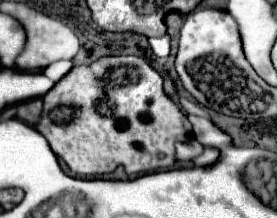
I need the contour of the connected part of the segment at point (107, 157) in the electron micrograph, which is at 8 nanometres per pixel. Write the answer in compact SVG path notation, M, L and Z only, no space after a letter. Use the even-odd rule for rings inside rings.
M103 57L91 65L73 67L55 87L43 97L43 113L41 123L35 129L49 141L53 153L61 157L73 173L79 177L93 177L93 175L109 175L119 165L123 165L127 175L143 173L143 171L157 171L169 169L175 163L175 143L185 141L191 137L191 123L181 113L181 109L165 95L161 75L143 59L143 57ZM117 67L131 67L137 69L137 81L129 85L115 85L109 87L103 83L107 71Z

